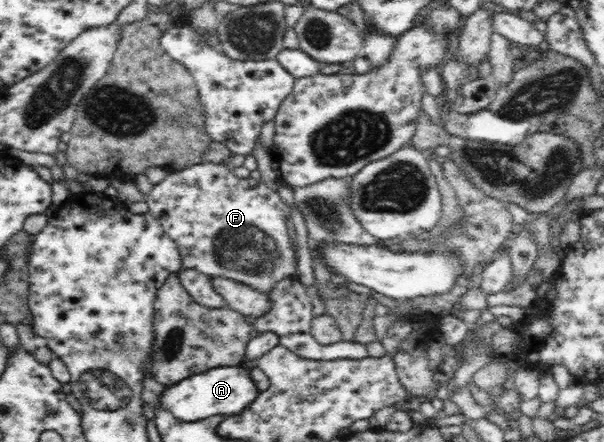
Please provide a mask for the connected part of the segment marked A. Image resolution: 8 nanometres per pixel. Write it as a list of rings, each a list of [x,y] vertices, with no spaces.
[[[242,365],[215,367],[203,371],[200,375],[191,375],[176,385],[172,384],[172,387],[165,389],[164,395],[160,396],[159,405],[176,419],[195,422],[211,418],[213,415],[238,415],[254,402],[259,393],[248,368]]]

